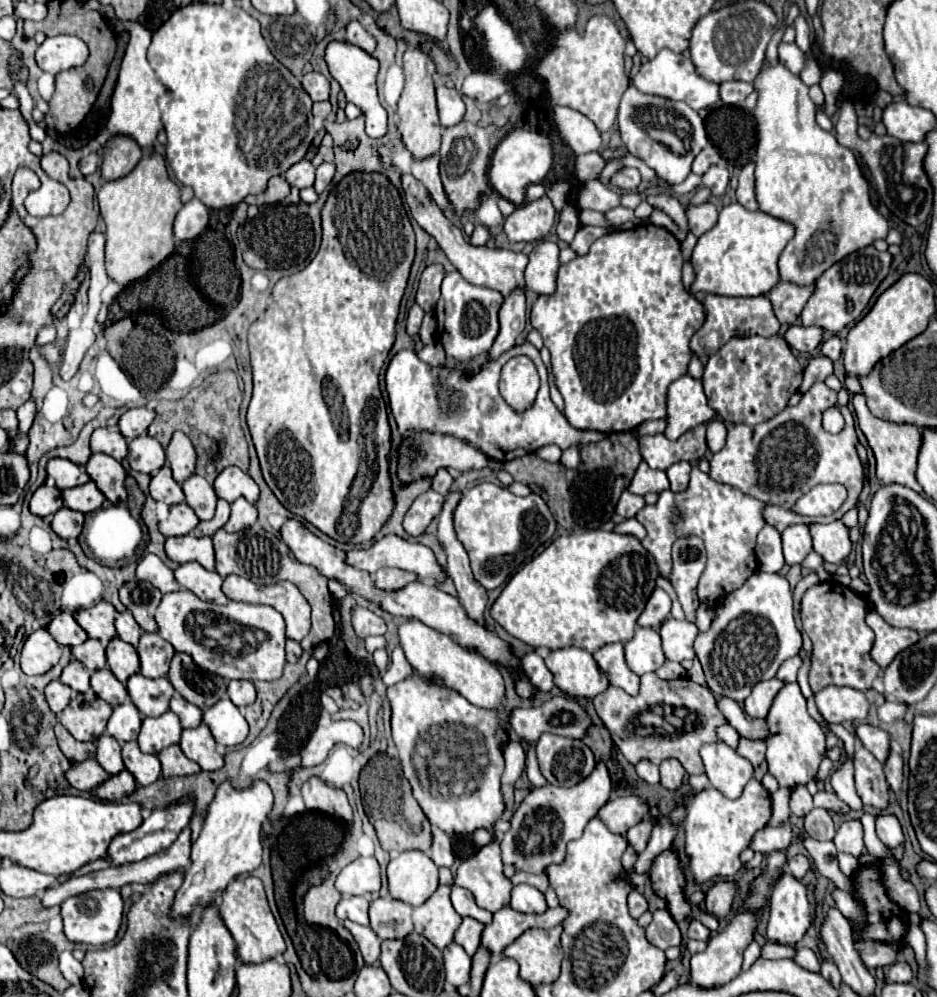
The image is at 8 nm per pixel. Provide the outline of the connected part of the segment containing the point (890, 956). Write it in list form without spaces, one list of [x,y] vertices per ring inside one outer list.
[[[862,940],[862,942],[856,942],[854,948],[860,960],[864,962],[864,966],[870,970],[874,970],[876,966],[890,966],[896,960],[896,952],[890,948],[890,944]]]

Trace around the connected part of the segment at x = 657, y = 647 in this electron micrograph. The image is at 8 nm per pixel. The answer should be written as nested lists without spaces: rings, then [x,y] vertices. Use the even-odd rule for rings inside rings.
[[[636,628],[634,638],[624,644],[624,652],[628,668],[638,676],[646,672],[656,672],[666,660],[660,634],[654,628]]]

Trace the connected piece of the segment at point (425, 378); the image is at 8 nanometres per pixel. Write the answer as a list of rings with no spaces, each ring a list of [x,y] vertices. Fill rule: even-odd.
[[[522,342],[520,346],[504,352],[504,356],[490,360],[466,374],[458,368],[444,366],[432,366],[426,370],[426,364],[416,356],[416,352],[400,350],[388,364],[386,390],[390,410],[394,414],[400,434],[408,436],[408,432],[416,432],[416,428],[428,428],[428,432],[444,432],[448,436],[464,440],[466,444],[472,444],[484,456],[498,462],[508,462],[524,454],[532,454],[546,444],[558,444],[564,450],[572,444],[582,446],[606,438],[602,436],[602,432],[572,428],[568,420],[558,412],[558,408],[550,400],[546,366],[540,358],[540,352],[530,342]],[[518,354],[528,356],[536,364],[540,374],[540,390],[536,402],[524,412],[516,412],[514,408],[510,408],[508,402],[498,394],[500,370],[512,356]]]

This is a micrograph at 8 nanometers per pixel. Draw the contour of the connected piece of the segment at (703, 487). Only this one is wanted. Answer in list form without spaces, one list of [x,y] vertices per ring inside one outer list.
[[[694,468],[690,484],[684,492],[672,492],[672,490],[660,492],[658,502],[654,506],[644,506],[636,514],[636,520],[646,528],[648,534],[642,540],[642,544],[656,560],[656,566],[660,568],[660,574],[666,580],[672,572],[672,558],[670,558],[672,544],[680,536],[698,536],[704,540],[708,562],[698,582],[698,600],[714,606],[722,602],[726,594],[740,588],[744,580],[748,580],[748,576],[754,570],[758,570],[754,546],[756,546],[756,536],[764,526],[762,508],[764,504],[760,500],[746,496],[732,486],[718,484],[708,474]]]

